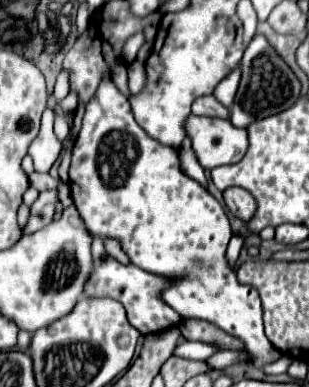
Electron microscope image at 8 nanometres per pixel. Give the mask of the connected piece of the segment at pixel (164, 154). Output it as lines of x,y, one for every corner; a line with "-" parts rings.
104,79
96,95
86,105
82,129
72,149
70,189
74,205
92,235
120,239
132,263
136,263
144,271
172,277
176,281
174,287
162,295
162,299
172,305
182,317
210,321
228,335
242,339
246,349
256,355
256,367
264,367
282,355
280,351
272,353
274,347
264,335
258,291
254,287
238,283
236,273
226,263
224,253
232,237
232,229
222,205
204,185
200,185
196,179
188,177
180,169
178,149
166,147
146,135
146,131
134,119
130,101
116,89
112,79

